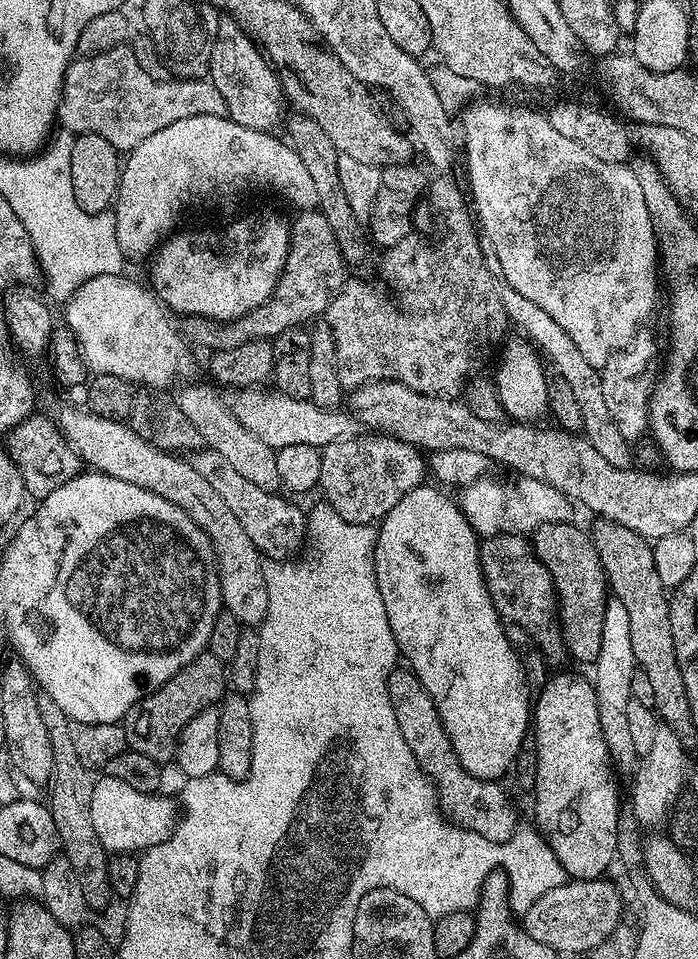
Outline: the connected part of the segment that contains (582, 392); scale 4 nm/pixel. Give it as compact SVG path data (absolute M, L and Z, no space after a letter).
M505 283L500 284L500 297L509 321L515 327L517 324L525 332L521 333L543 353L546 360L546 355L548 355L547 363L549 365L552 363L556 367L555 375L560 376L570 386L570 391L574 393L578 407L582 409L583 435L590 442L590 446L594 446L594 450L598 450L598 454L602 454L602 458L606 458L606 462L610 462L610 466L628 468L630 444L629 441L622 438L622 434L614 426L614 418L610 418L610 409L606 406L606 398L602 398L600 369L590 366L590 362L586 362L586 357L582 354L582 350L578 350L574 338L570 338L570 334L566 334L566 330L562 330L562 326L558 326L558 322L554 322L554 318L550 318L550 314L546 314L546 310L542 310L542 306L534 306L534 302L522 298L522 294L518 294Z

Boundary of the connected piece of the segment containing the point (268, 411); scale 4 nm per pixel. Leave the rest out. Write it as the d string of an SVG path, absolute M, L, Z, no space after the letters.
M268 386L241 388L233 396L236 397L230 400L230 407L234 418L238 418L238 422L242 422L242 426L246 426L250 434L254 434L254 438L262 438L266 446L274 449L305 445L323 450L335 440L351 437L355 433L352 431L358 428L357 421L347 411L320 408L311 398L290 398L286 393L275 391Z

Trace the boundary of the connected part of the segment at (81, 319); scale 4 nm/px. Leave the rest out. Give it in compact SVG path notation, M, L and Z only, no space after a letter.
M102 274L98 278L90 278L85 284L75 285L73 292L76 293L69 298L64 308L64 320L68 323L67 331L80 348L80 356L89 373L126 378L131 384L147 386L152 390L168 390L175 380L184 382L191 377L188 375L192 372L193 349L178 331L177 325L175 328L168 321L169 313L156 299L151 287L144 285L143 288L138 281L131 280L128 274Z

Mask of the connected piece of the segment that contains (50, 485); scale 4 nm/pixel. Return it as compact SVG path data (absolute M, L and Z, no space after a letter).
M39 414L29 416L8 433L6 447L10 458L18 466L18 474L22 474L24 491L29 497L49 496L51 492L58 490L58 486L70 482L82 471L80 455L68 444L55 419L47 420Z

